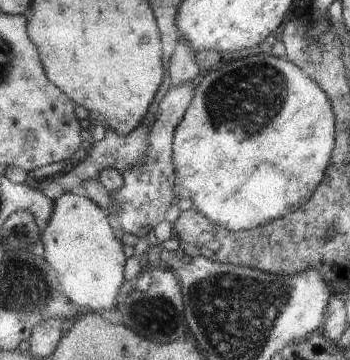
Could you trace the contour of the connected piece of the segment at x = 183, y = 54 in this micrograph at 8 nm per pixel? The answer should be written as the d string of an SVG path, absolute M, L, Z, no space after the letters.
M181 41L170 63L170 77L172 79L172 88L189 81L195 81L201 75L201 67L197 63L197 51L189 43Z

